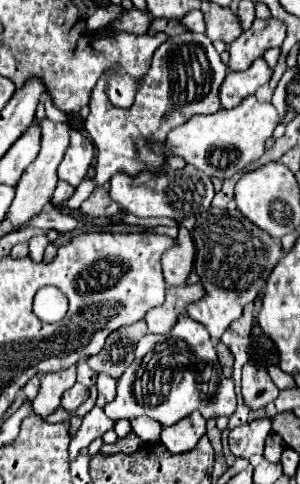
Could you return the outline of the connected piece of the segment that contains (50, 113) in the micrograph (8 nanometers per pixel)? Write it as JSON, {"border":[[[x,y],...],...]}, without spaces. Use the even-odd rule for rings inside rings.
{"border":[[[49,95],[46,96],[44,103],[46,117],[53,122],[68,122],[68,116],[57,109]]]}

